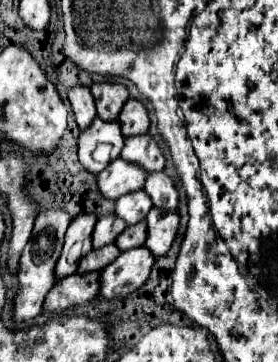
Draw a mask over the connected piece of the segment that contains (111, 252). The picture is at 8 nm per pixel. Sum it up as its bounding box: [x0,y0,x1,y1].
[78,244,120,272]

